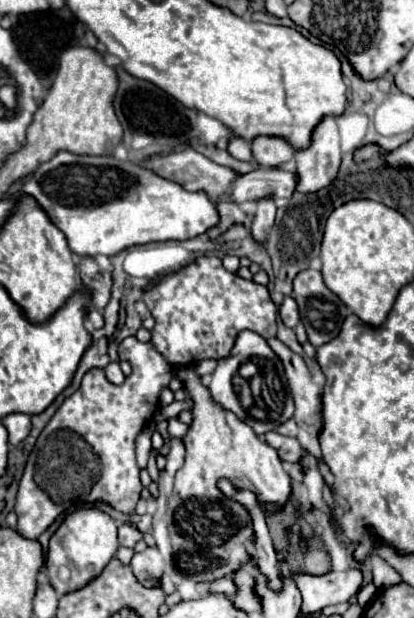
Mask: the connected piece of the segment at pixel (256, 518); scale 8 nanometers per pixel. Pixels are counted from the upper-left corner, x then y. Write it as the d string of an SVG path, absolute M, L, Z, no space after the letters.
M221 479L221 491L225 491L225 495L229 495L229 499L237 499L239 503L245 503L245 507L249 507L249 513L253 515L253 527L255 527L255 557L259 563L259 569L263 573L263 577L267 579L267 587L273 591L281 591L283 589L283 575L281 575L281 567L275 555L275 547L265 523L265 515L261 511L261 507L257 505L257 499L251 491L237 491L227 479Z

